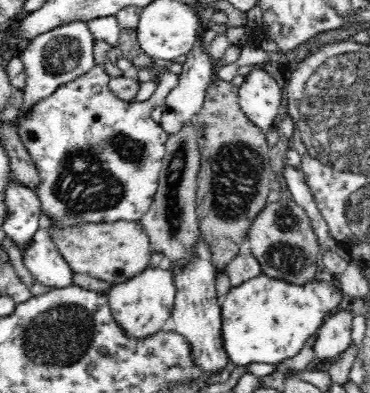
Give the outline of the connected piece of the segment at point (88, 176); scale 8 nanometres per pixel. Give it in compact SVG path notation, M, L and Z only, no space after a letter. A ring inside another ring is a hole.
M105 62L95 63L85 75L61 85L50 97L39 101L20 121L18 135L40 171L41 183L36 193L42 211L61 227L81 223L139 222L157 193L168 134L153 121L150 111L165 102L169 93L179 85L179 76L169 68L157 66L157 89L143 105L118 99L109 88L111 81Z

